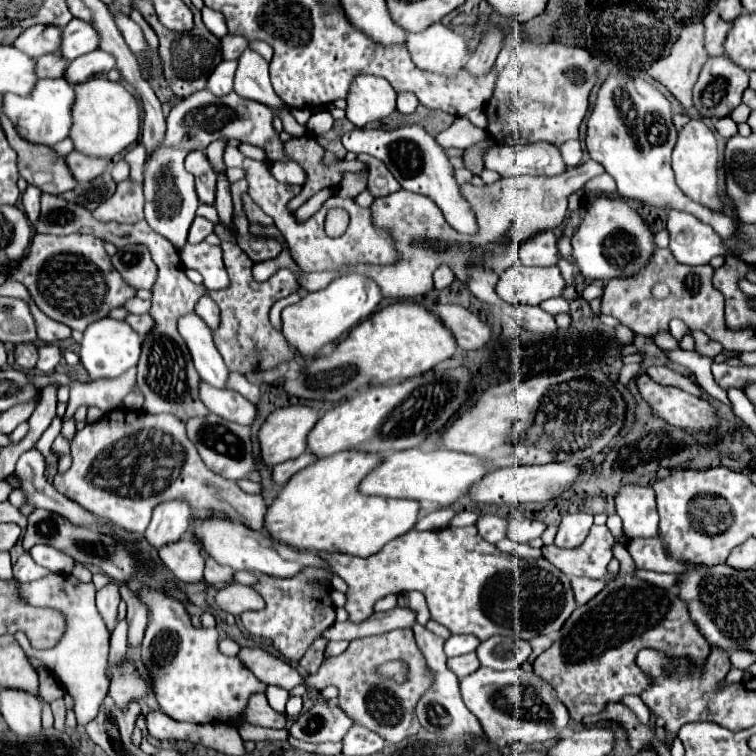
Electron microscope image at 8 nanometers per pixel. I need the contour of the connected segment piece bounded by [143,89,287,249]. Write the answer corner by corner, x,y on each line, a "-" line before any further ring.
203,89
181,99
167,115
167,131
159,147
161,153
153,153
145,161
143,191
145,191
145,221
149,223
149,227
161,233
165,239
169,239
177,249
181,249
187,243
187,231
195,219
199,199
195,193
193,175
185,171
183,159
187,153
195,149
207,149
209,143
227,137
227,139
239,139
241,143
263,147
267,153
267,161
287,161
283,153
283,143
275,133
271,119
273,119
271,109
267,111
265,105
247,101
239,97
235,91
223,97
215,97
213,93

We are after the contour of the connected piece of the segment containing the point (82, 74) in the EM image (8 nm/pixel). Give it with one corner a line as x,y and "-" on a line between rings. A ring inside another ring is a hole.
95,49
87,55
81,55
77,57
75,61
69,63
67,71
65,71
65,81
69,81
71,85
77,85
77,83
83,83
87,81
89,77
95,77
95,75
103,75
107,71
111,71
115,67
115,59
101,51
101,49

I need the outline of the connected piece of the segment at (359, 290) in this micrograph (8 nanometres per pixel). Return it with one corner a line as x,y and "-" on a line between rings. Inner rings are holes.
357,273
337,277
329,283
329,287
315,293
307,293
299,303
289,305
281,311
281,335
301,357
315,357
327,343
337,341
359,321
375,313
379,301
379,287
371,279

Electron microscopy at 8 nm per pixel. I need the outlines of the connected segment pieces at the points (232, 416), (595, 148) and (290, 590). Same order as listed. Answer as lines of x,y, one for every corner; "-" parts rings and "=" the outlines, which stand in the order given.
201,381
201,401
205,403
205,407
209,407
211,413
221,415
227,421
235,421
241,425
251,425
253,419
257,417
257,409
253,403
249,403
245,397
237,395
237,391
231,389
217,389
217,387
209,387
209,383
=
609,75
601,85
597,103
587,121
587,151
593,161
615,179
621,197
637,199
657,209
679,209
695,215
699,221
711,225
721,239
731,239
736,233
737,221
729,215
715,215
707,207
691,201
673,179
671,151
677,139
671,121
669,101
647,81
631,79
627,75
=
307,567
299,575
291,579
277,579
269,575
261,575
261,583
255,585
255,589
265,599
267,607
263,611
245,611
241,615
243,627
253,637
265,637
271,639
273,647
281,651
285,659
301,659
307,651
307,647
321,637
325,629
329,629
335,623
335,607
329,597
327,587
315,587
309,585
309,579
331,579
329,571

